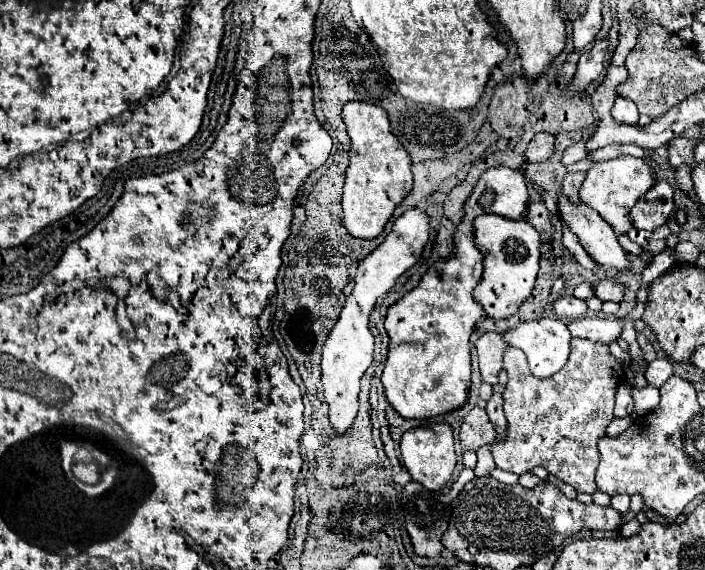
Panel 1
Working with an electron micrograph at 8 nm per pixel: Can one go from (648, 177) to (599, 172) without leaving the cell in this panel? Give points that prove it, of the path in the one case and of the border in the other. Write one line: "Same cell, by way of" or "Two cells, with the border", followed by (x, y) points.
Same cell, by way of (607, 185)

